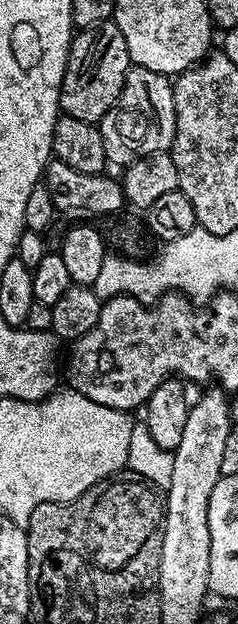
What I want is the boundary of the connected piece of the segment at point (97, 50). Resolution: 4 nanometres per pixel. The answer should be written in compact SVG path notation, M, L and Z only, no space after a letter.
M115 21L94 25L73 38L68 64L60 86L60 109L78 121L99 124L102 116L119 104L122 85L130 66L126 37Z

